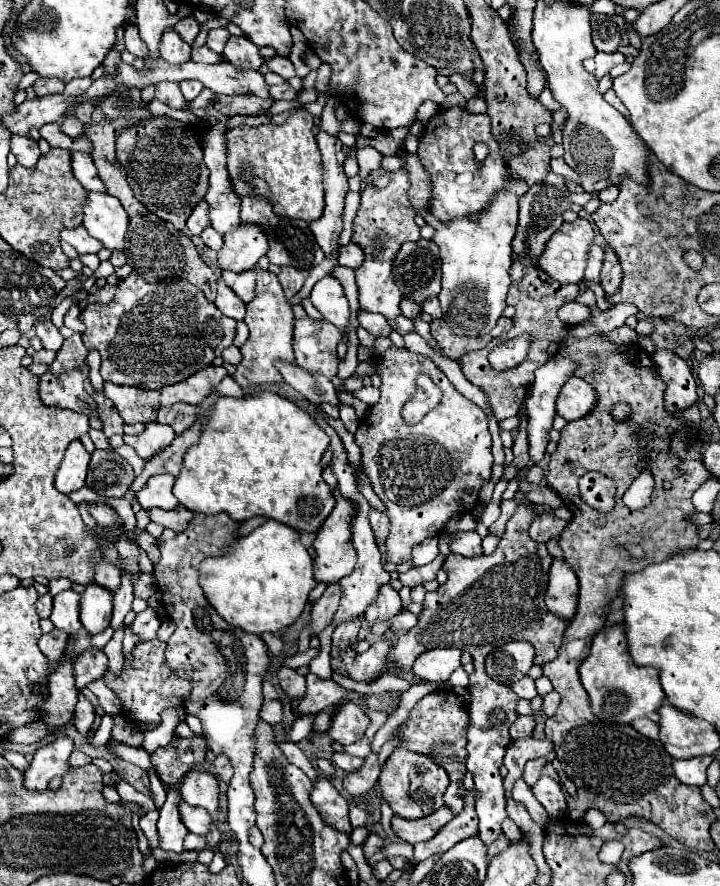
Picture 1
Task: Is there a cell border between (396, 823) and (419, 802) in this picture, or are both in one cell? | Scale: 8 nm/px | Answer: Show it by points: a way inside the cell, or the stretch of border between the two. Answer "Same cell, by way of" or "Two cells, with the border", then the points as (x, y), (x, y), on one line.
Two cells, with the border (395, 815), (405, 820), (423, 819), (425, 816), (434, 814), (444, 805)

